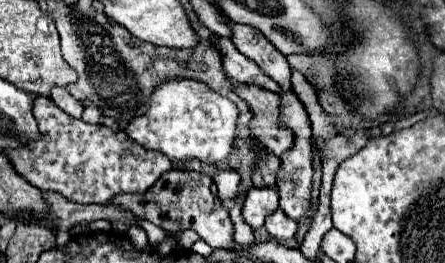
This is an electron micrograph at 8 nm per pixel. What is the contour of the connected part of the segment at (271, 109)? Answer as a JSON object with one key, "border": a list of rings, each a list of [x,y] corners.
{"border":[[[238,84],[234,90],[250,104],[250,110],[254,114],[254,120],[250,122],[252,134],[266,146],[268,152],[280,158],[284,150],[290,150],[290,146],[294,146],[294,132],[282,126],[278,94],[248,84]]]}

